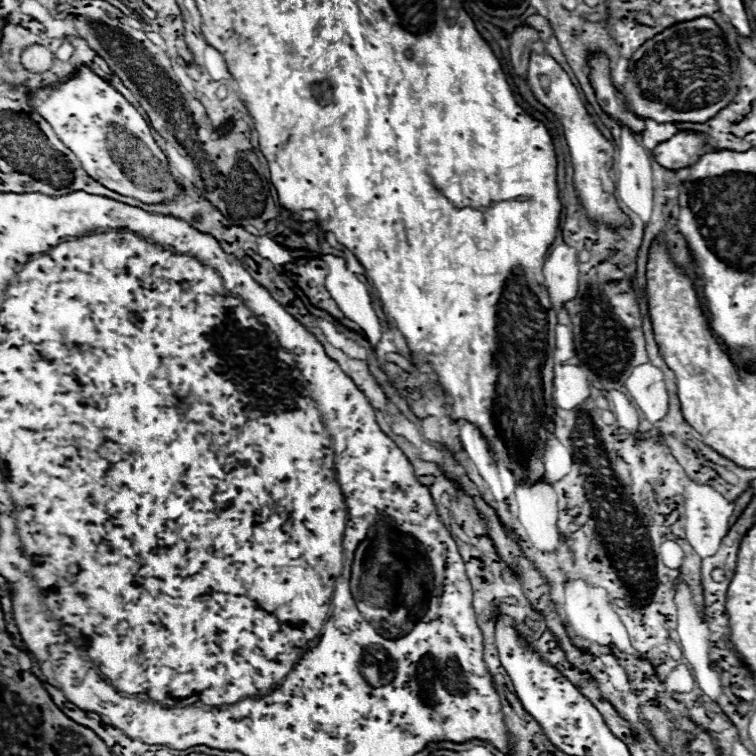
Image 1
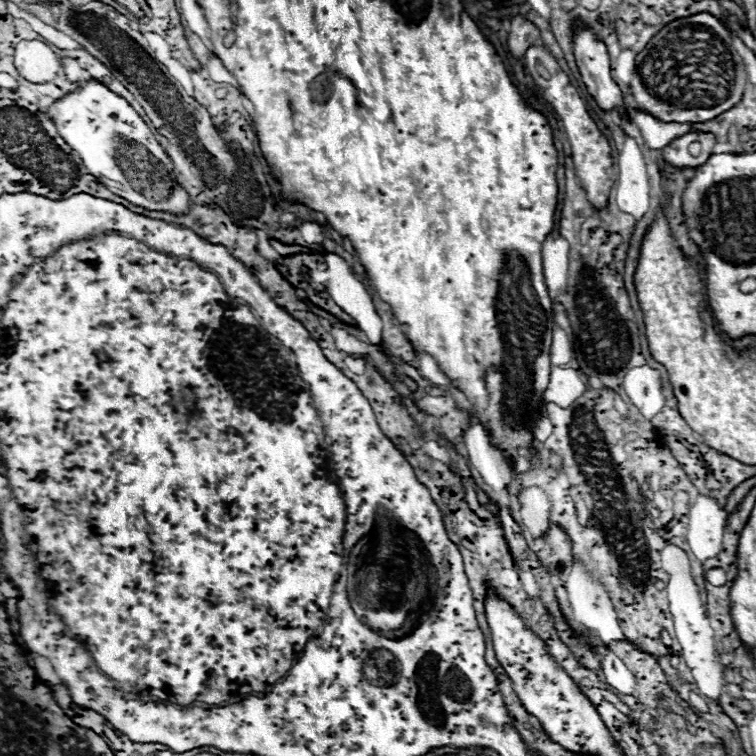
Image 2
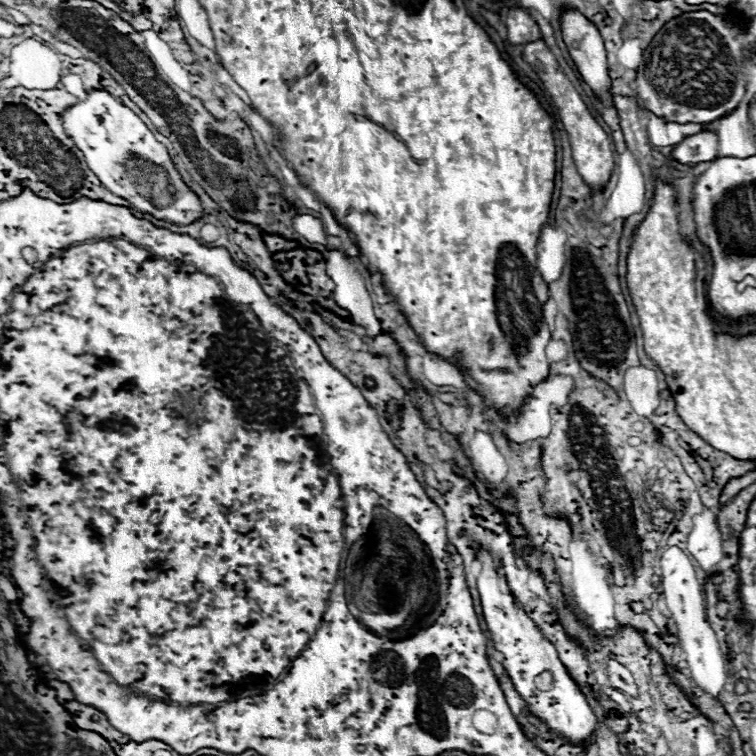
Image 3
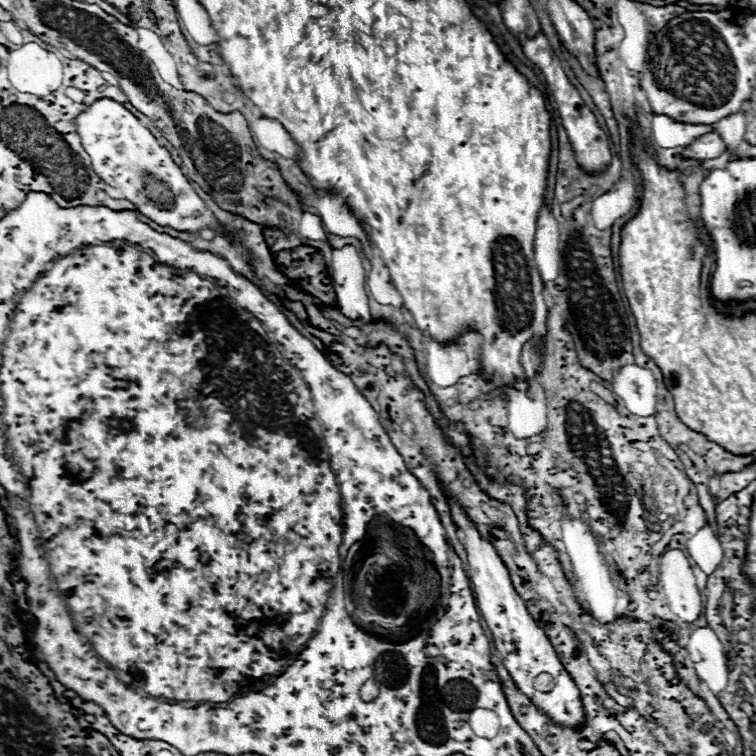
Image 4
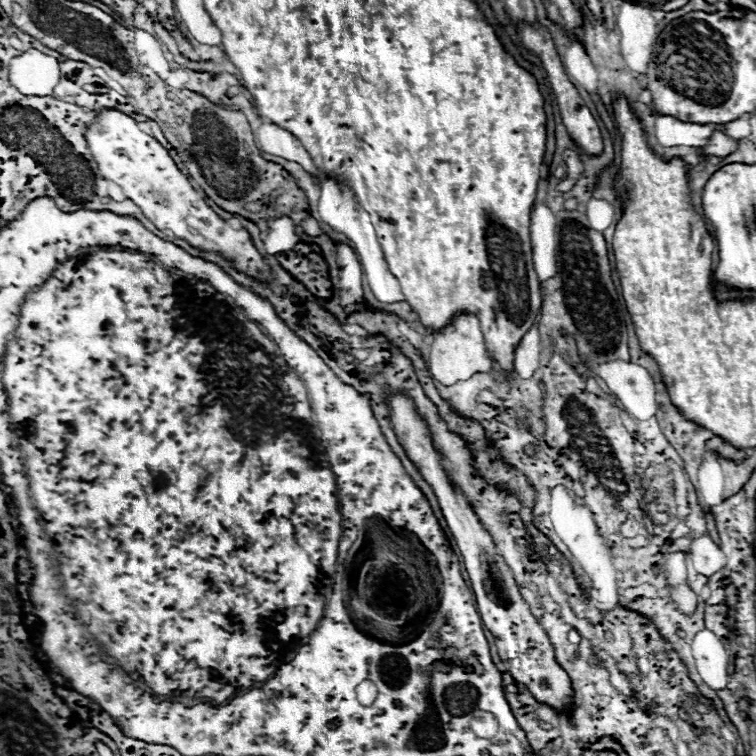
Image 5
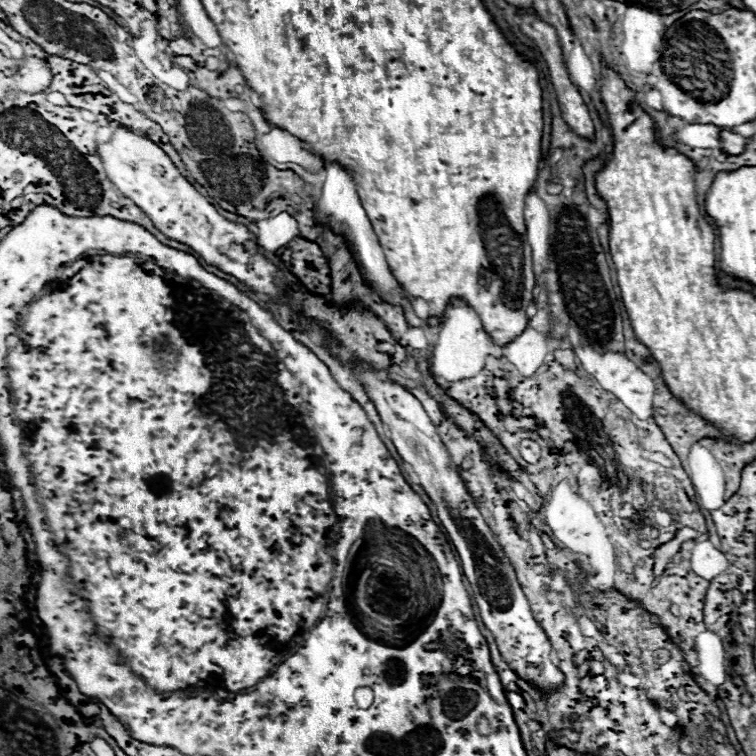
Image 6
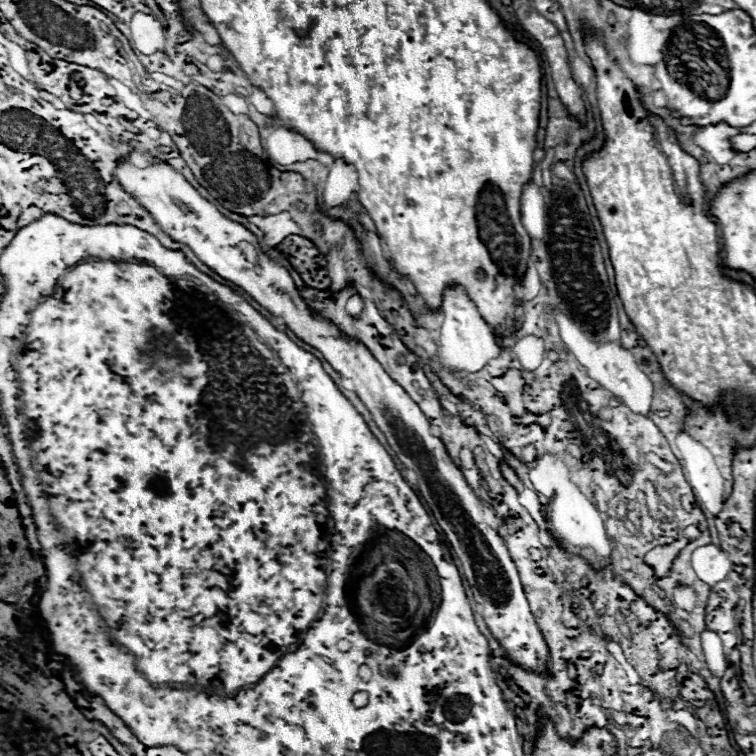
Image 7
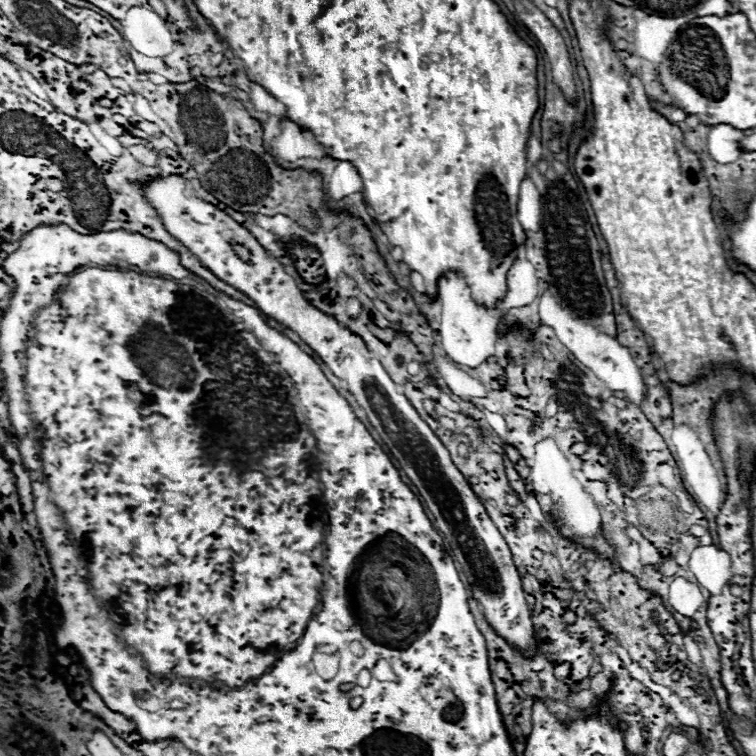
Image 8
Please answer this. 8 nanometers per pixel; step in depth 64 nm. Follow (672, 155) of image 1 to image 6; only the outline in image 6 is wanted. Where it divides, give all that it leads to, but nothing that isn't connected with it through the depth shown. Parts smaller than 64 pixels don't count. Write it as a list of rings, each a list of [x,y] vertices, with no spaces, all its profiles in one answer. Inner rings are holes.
[[[728,130],[720,132],[720,142],[722,142],[722,152],[726,152],[726,154],[740,154],[746,146],[746,138],[732,134]]]

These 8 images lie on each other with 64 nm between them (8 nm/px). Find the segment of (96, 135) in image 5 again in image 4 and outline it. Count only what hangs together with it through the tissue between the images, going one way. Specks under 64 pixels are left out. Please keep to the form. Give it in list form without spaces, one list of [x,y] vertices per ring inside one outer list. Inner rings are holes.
[[[98,98],[86,108],[86,112],[80,112],[74,118],[74,128],[100,180],[112,188],[118,188],[124,198],[138,208],[138,212],[152,218],[156,224],[170,226],[174,230],[200,232],[210,226],[216,232],[218,220],[188,184],[170,152],[160,146],[152,132],[144,128],[140,120],[122,104],[112,98]]]

